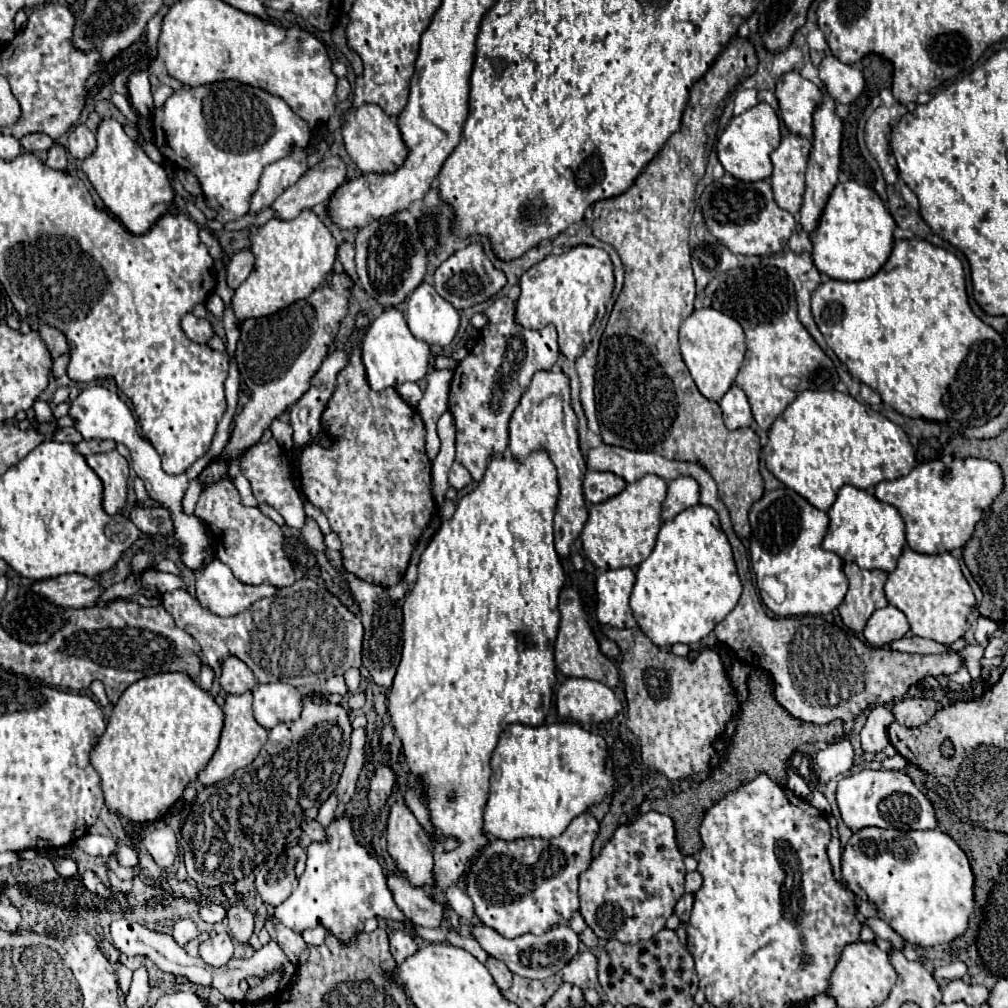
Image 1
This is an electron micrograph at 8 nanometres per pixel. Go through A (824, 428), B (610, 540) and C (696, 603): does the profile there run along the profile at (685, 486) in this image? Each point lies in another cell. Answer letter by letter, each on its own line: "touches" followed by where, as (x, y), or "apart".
A: apart
B: touches (663, 501)
C: touches (681, 511)

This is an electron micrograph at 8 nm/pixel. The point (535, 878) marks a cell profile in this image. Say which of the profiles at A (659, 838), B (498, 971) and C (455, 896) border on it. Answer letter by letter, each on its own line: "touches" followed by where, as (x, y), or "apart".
A: touches (578, 883)
B: apart
C: touches (471, 899)

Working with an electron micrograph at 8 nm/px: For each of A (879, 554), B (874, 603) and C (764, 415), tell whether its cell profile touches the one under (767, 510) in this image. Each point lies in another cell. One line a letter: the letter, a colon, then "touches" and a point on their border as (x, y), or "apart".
A: touches (823, 539)
B: touches (848, 584)
C: apart

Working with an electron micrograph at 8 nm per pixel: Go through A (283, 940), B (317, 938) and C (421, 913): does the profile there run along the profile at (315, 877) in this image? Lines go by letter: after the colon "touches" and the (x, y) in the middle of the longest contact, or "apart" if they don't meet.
A: touches (285, 925)
B: touches (315, 927)
C: touches (394, 900)

